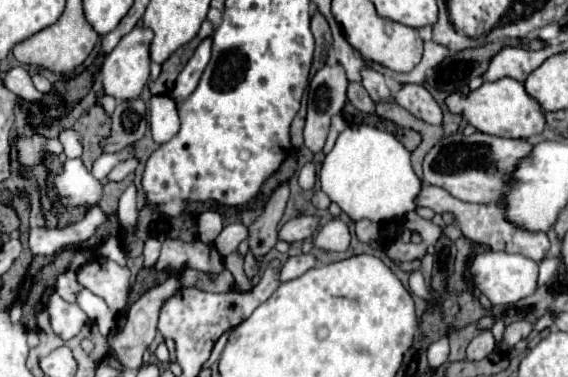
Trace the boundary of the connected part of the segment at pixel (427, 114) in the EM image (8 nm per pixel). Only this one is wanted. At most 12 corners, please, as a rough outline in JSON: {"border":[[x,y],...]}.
{"border":[[405,84],[395,102],[429,124],[443,112],[421,84]]}

